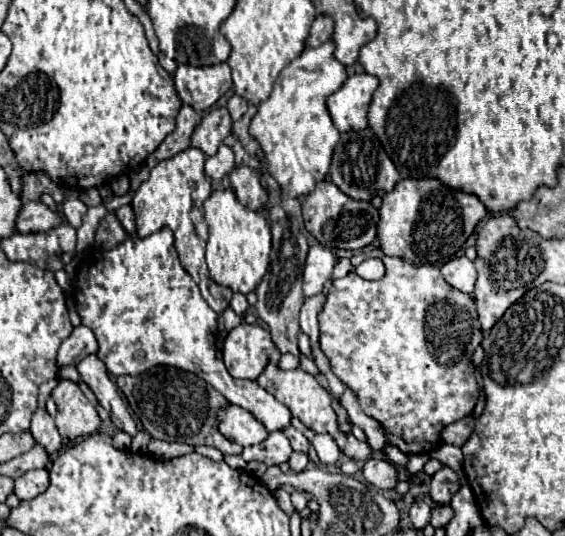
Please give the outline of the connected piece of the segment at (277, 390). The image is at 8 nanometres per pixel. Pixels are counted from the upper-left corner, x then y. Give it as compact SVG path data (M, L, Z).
M270 360L268 366L264 368L264 372L256 378L256 384L262 386L266 392L270 392L278 402L286 404L286 406L290 408L290 412L292 412L296 418L300 418L300 422L302 422L304 426L308 426L308 428L312 428L314 432L320 432L320 434L322 434L322 432L332 434L332 436L338 440L338 446L342 448L342 452L344 452L346 456L356 458L356 460L364 460L364 458L370 456L370 452L372 452L370 446L364 444L364 442L358 442L356 438L354 438L354 446L344 446L344 444L348 442L348 438L338 432L336 414L334 414L334 410L332 410L332 406L330 406L330 394L318 384L318 380L316 380L314 376L306 374L306 372L300 370L300 368L296 368L296 370L280 370L280 368L278 368L278 362Z

